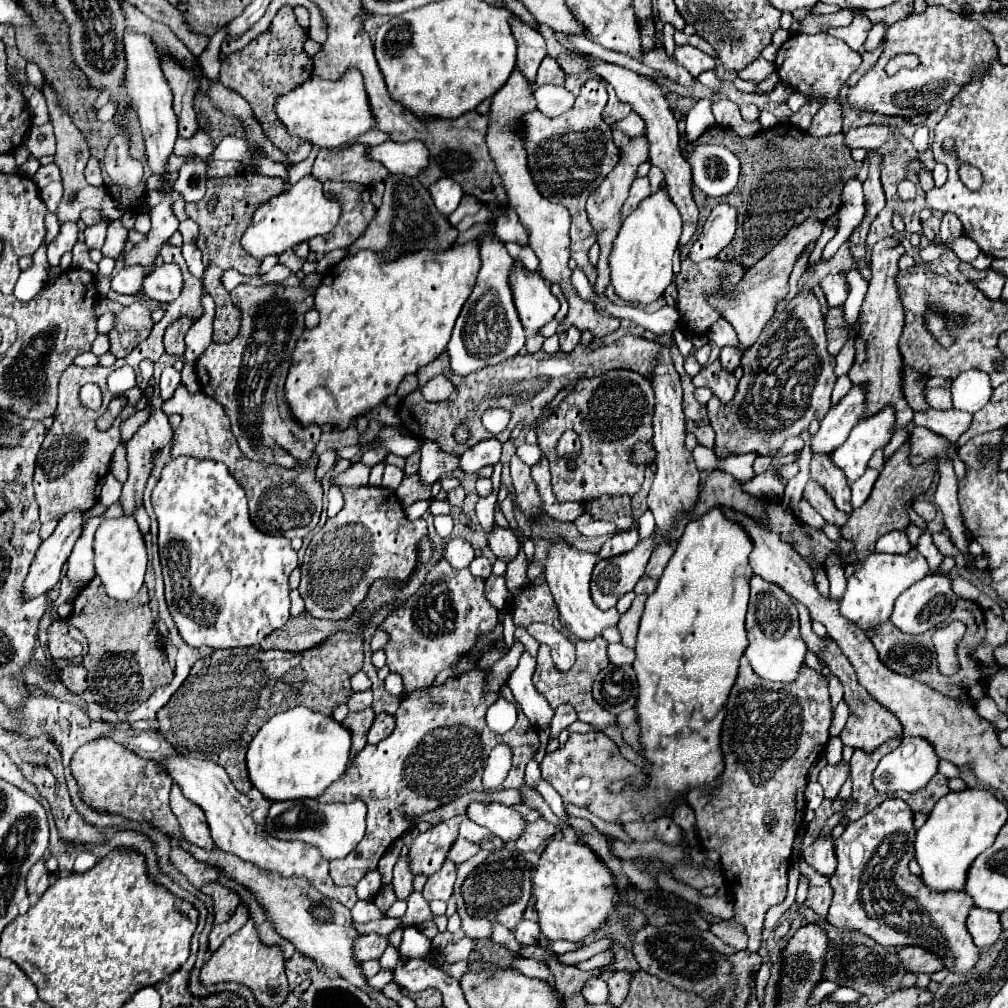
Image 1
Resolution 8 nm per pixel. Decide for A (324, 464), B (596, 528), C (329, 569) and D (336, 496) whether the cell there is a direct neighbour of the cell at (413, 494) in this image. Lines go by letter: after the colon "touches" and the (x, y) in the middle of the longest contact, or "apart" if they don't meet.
A: apart
B: apart
C: touches (399, 500)
D: apart

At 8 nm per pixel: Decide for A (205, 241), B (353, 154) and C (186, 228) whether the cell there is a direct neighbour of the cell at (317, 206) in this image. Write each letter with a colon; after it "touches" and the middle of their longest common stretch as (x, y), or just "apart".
A: touches (250, 224)
B: touches (317, 177)
C: apart

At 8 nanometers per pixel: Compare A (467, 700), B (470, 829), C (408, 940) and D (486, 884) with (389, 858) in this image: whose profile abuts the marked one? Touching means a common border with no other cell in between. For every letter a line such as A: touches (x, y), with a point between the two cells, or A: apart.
A: touches (385, 851)
B: apart
C: apart
D: apart

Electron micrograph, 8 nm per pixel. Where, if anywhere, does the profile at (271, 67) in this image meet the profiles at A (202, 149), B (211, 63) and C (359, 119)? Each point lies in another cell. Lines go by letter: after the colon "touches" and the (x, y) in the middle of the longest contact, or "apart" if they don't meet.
A: apart
B: touches (219, 71)
C: touches (277, 113)

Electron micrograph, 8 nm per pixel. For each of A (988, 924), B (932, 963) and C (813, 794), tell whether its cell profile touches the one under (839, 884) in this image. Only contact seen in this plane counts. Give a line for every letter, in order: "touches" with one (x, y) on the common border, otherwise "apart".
A: touches (968, 930)
B: touches (927, 950)
C: apart

